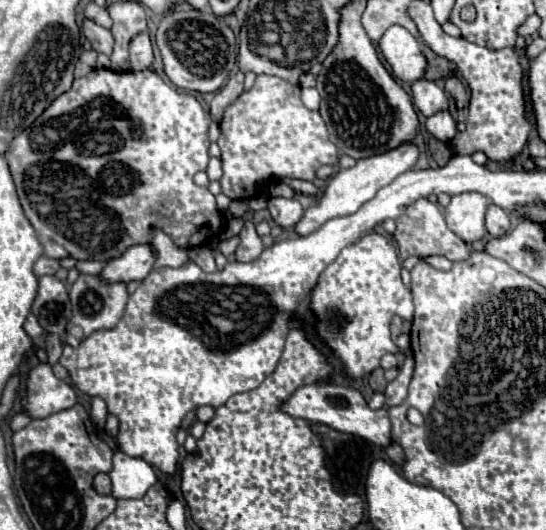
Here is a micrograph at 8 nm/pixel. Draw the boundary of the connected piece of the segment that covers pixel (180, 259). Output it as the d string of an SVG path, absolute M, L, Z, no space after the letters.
M156 232L154 234L154 248L158 252L158 266L172 266L172 268L178 268L182 264L186 264L190 258L186 254L186 250L178 248L172 244L172 240L162 234L162 232Z

